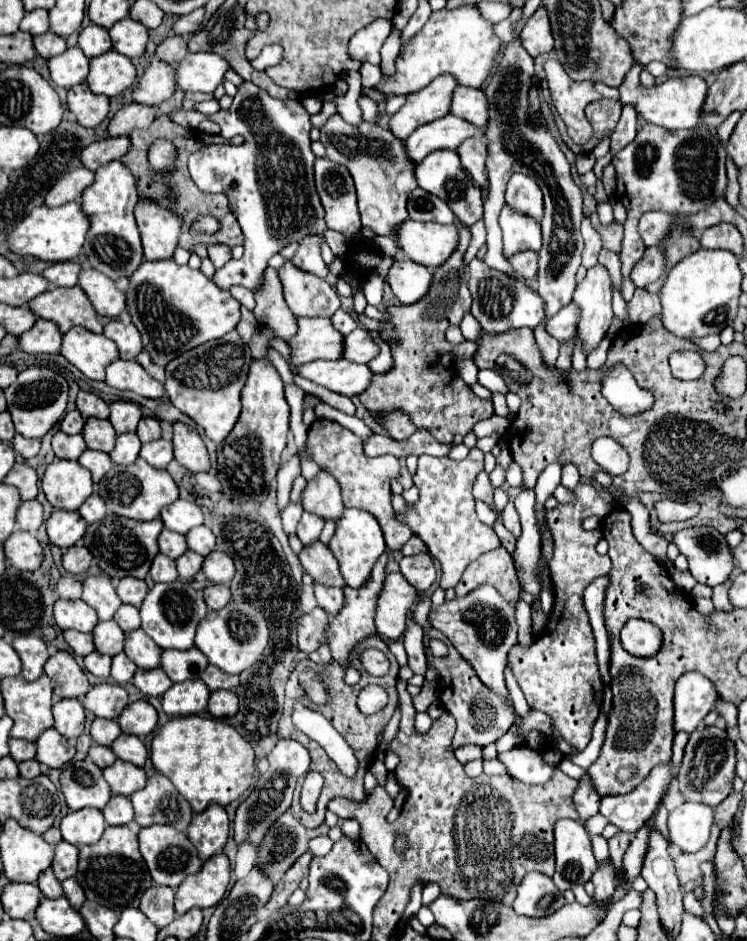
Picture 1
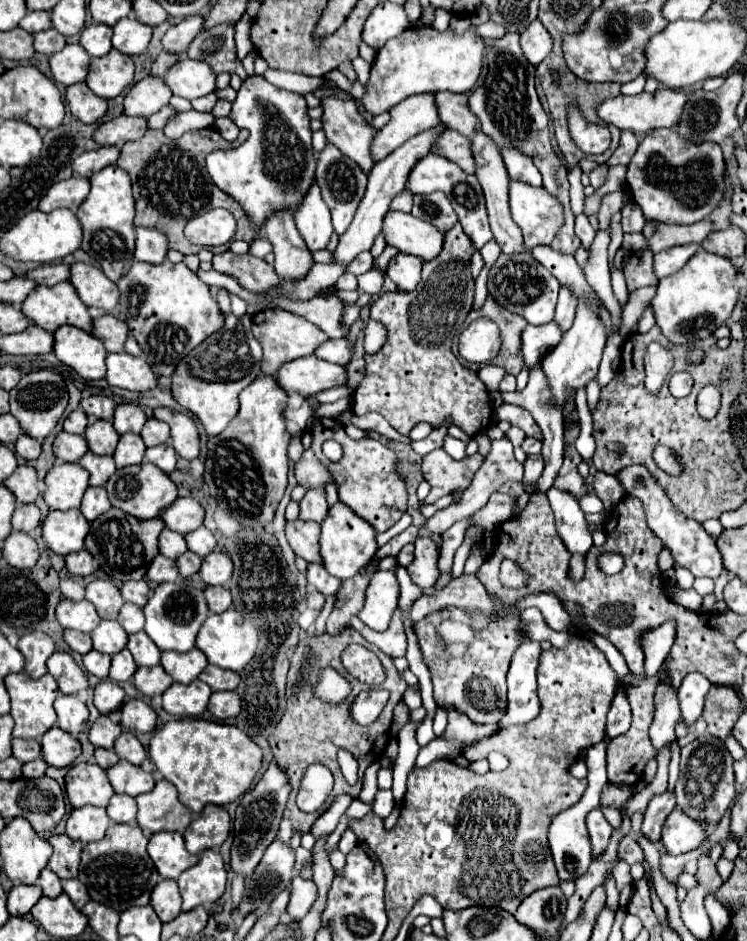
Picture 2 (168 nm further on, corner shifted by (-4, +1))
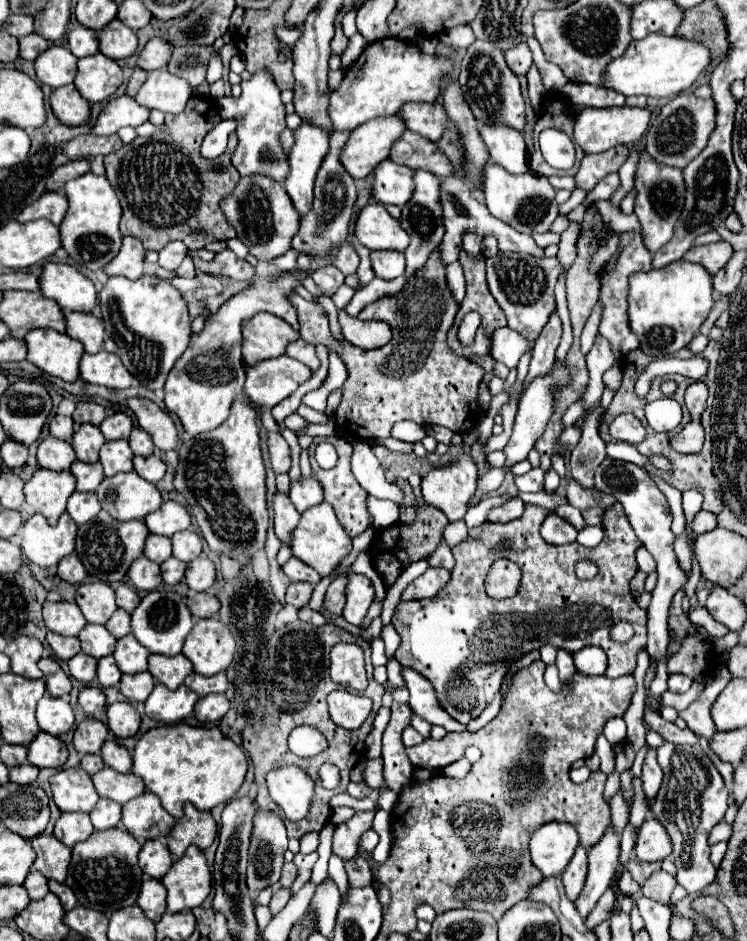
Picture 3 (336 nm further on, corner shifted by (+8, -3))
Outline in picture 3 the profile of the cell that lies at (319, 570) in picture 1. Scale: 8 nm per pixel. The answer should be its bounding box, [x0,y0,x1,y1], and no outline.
[272,490,300,544]

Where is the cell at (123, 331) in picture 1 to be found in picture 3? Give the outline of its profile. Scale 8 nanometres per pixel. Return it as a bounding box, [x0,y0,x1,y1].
[66,312,104,354]

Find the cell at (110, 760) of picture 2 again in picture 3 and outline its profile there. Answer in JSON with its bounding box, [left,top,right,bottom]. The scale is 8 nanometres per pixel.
[80,754,104,776]

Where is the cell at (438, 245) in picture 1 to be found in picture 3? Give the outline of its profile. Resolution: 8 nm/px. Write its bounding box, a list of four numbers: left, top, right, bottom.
[354,202,410,252]

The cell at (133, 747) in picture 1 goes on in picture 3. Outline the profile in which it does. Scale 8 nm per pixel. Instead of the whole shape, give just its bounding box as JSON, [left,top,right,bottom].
[100,740,132,772]

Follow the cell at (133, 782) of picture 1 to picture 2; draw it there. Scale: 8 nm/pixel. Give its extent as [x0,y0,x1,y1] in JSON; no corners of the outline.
[106,760,154,796]

